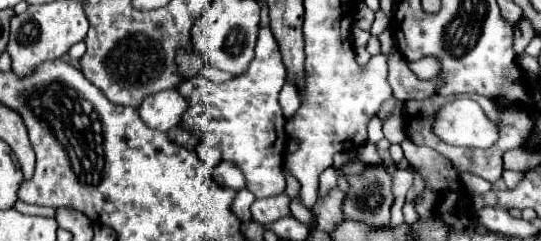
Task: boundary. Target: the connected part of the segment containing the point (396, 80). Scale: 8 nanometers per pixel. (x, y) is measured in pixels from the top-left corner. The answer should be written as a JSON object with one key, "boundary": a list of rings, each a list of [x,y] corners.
{"boundary":[[[399,51],[388,55],[388,80],[398,100],[422,100],[432,96],[434,88],[438,88],[438,78],[418,80]]]}

